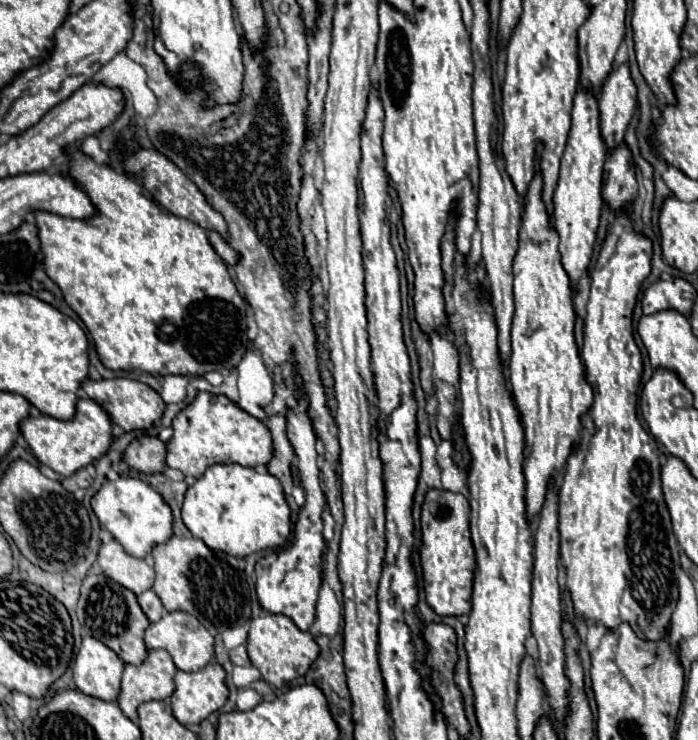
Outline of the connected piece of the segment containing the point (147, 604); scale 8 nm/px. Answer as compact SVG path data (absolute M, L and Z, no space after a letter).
M149 589L149 591L141 593L137 599L139 599L139 605L141 605L141 609L145 611L145 615L149 617L149 621L151 621L151 623L155 623L155 621L159 621L159 619L163 617L165 607L163 607L161 599L157 597L157 593L155 593L153 589Z

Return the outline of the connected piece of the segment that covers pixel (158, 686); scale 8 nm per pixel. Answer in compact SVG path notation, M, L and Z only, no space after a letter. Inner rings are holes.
M151 649L141 665L125 665L119 707L121 711L137 723L137 707L145 701L167 699L175 691L173 677L177 667L171 655L163 649Z

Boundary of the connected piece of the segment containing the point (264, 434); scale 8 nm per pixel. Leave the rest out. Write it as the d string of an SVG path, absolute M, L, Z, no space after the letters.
M199 393L195 401L173 419L173 431L173 439L167 443L167 465L191 477L201 477L205 469L215 463L257 467L267 465L273 457L271 431L225 395Z

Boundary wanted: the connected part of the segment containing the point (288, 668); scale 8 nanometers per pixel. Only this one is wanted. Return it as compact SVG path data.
M269 613L267 617L257 617L251 621L247 651L253 667L261 671L263 679L273 687L283 687L309 671L311 663L319 655L319 645L309 631L301 631L287 615Z

